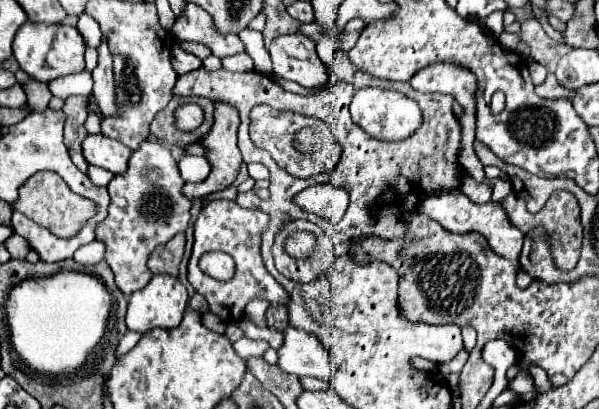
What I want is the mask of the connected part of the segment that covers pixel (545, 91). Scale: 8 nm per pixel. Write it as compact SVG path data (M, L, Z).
M548 75L546 81L536 87L536 93L540 97L546 97L546 99L560 99L560 97L570 97L572 95L572 91L568 91L566 87L562 87L556 81L556 77L552 77L552 75Z

